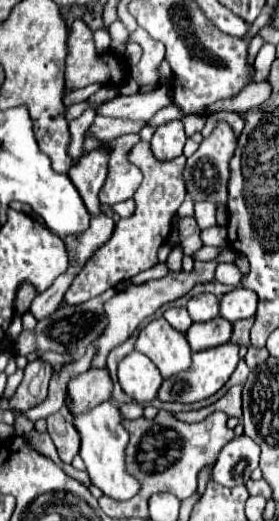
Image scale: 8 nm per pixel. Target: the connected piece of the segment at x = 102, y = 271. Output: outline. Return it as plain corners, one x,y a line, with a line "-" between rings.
140,141
132,149
130,157
132,163
138,165
144,175
144,181
140,183
138,191
133,196
136,204
134,215
130,219
120,219
114,227
114,233
110,235
110,241
96,249
90,261
86,261
82,273
72,281
70,289
66,291
64,299
68,305
80,305
114,287
118,281
132,279
140,271
154,267
158,263
158,249
166,243
170,235
172,217
176,215
178,207
186,197
186,187
182,179
182,165
186,163
184,155
176,157
176,161
158,161
150,153
150,143

